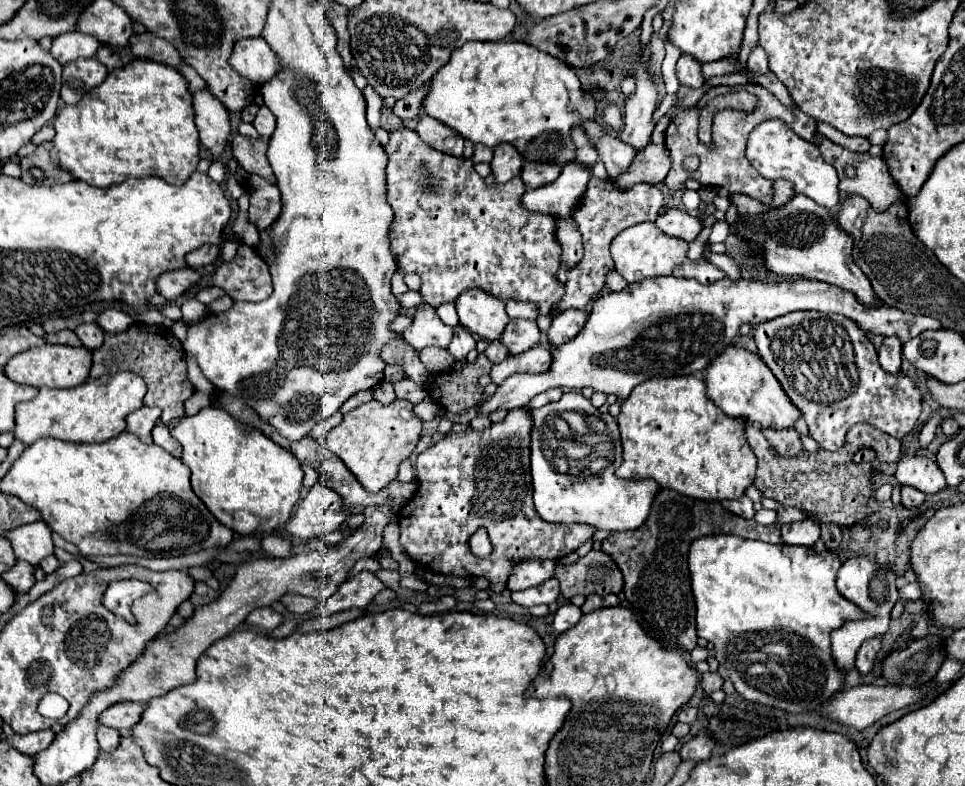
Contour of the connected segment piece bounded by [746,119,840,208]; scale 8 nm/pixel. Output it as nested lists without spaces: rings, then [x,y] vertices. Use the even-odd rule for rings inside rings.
[[[767,120],[753,129],[748,136],[746,158],[764,178],[786,178],[794,182],[794,190],[810,196],[820,206],[832,208],[838,204],[838,174],[834,166],[826,164],[816,145],[802,140],[781,120]]]

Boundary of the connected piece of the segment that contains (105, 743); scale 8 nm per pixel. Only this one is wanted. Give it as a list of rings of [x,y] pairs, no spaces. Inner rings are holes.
[[[100,726],[100,728],[98,728],[98,744],[100,744],[100,750],[102,750],[102,752],[112,752],[112,750],[116,750],[118,742],[120,742],[118,730],[108,728],[108,726]]]

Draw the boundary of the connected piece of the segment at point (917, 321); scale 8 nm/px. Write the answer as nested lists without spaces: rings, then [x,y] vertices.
[[[650,278],[644,282],[628,284],[620,292],[610,292],[600,296],[592,312],[584,324],[584,328],[578,332],[576,338],[568,340],[564,346],[558,346],[552,350],[552,366],[548,372],[540,374],[512,374],[508,380],[504,380],[496,394],[482,406],[482,414],[490,414],[498,408],[502,410],[514,410],[520,406],[526,406],[536,394],[548,390],[548,388],[594,388],[596,392],[614,394],[620,400],[626,400],[634,386],[640,382],[654,378],[654,376],[688,376],[694,372],[700,372],[708,366],[708,362],[720,354],[726,346],[732,344],[732,340],[738,336],[738,330],[742,324],[760,324],[768,322],[772,318],[784,316],[788,312],[796,310],[818,310],[824,314],[842,314],[844,318],[852,318],[864,332],[880,334],[880,336],[896,336],[900,342],[908,342],[916,338],[924,330],[940,330],[940,322],[930,316],[916,316],[908,314],[890,306],[866,306],[860,304],[852,294],[846,290],[840,290],[836,286],[828,286],[826,282],[818,280],[796,280],[796,282],[776,282],[776,284],[764,284],[764,282],[750,282],[750,280],[730,280],[722,278],[714,284],[700,284],[692,278]]]

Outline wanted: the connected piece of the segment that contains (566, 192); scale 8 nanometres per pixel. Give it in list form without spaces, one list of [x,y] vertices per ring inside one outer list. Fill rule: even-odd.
[[[570,162],[562,168],[562,174],[558,176],[556,182],[544,188],[526,190],[522,196],[522,206],[528,212],[542,212],[558,218],[570,218],[588,186],[588,180],[590,170],[580,166],[578,162]]]

